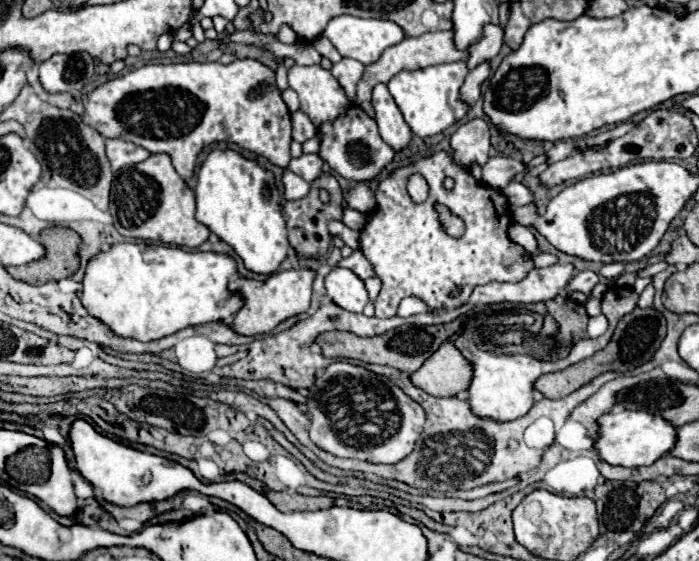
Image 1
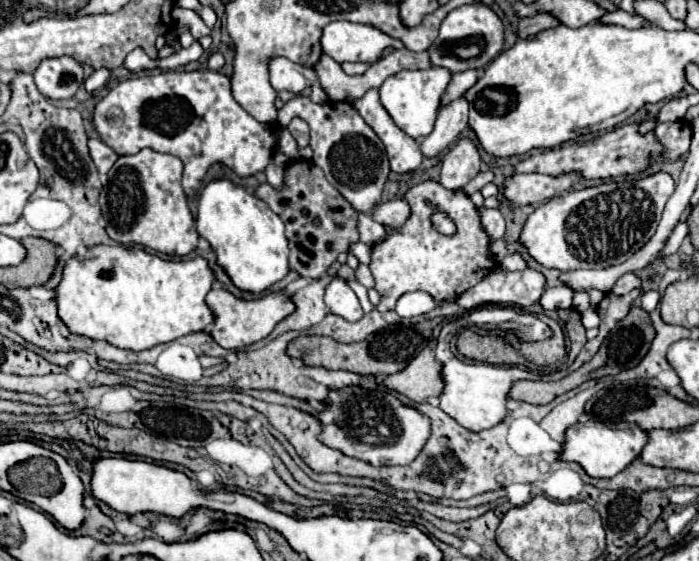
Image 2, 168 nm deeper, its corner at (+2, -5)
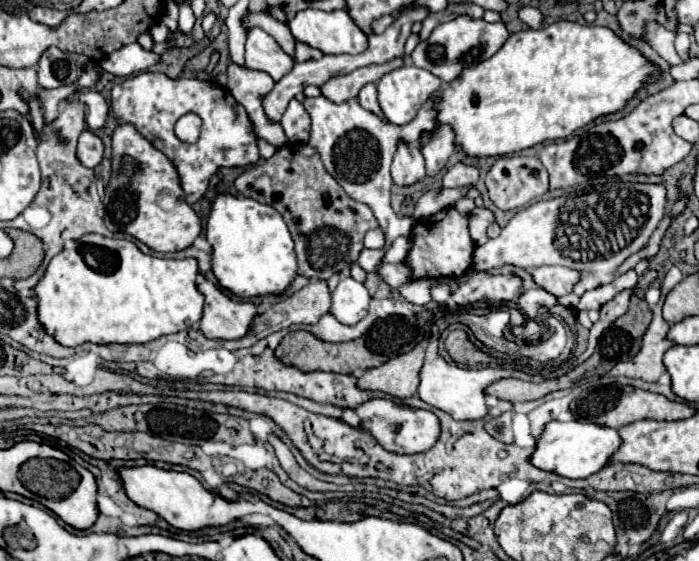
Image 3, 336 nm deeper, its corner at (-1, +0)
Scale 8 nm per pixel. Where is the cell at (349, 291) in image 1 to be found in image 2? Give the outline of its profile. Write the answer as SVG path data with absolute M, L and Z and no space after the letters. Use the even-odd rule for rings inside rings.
M336 276L328 284L324 302L326 302L326 306L328 306L328 310L332 314L338 314L348 322L356 322L356 320L360 320L364 316L362 306L358 302L358 296L352 292L352 288L348 288L344 284L344 280L340 276Z

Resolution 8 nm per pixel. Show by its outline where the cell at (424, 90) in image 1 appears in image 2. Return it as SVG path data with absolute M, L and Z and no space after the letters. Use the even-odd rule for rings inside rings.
M442 68L402 70L384 80L380 86L380 102L394 120L394 124L414 140L422 140L434 128L434 118L440 108L440 96L450 82L450 72Z

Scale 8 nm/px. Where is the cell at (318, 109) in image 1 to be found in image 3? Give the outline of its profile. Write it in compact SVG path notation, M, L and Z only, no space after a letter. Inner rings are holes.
M253 27L247 31L247 43L245 43L245 67L265 71L275 81L279 81L289 69L293 69L295 59L287 55L279 43L265 33L259 27Z

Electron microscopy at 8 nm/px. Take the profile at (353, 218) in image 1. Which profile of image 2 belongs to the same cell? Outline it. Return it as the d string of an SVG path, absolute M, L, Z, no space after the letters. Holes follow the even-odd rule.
M358 214L358 230L360 230L360 242L368 246L376 246L386 238L386 228L372 220L368 214Z

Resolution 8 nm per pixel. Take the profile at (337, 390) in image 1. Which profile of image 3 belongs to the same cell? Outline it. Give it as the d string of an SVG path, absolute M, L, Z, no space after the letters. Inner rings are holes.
M375 397L369 399L365 403L361 403L357 409L357 415L361 419L361 429L365 429L367 433L371 433L377 443L391 451L391 453L399 453L399 455L413 455L413 453L423 453L427 449L431 449L435 445L435 441L439 439L439 419L425 409L411 409L405 405L397 405L387 397Z

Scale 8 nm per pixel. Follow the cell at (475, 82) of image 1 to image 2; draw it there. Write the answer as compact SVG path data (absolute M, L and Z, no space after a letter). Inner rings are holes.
M458 98L456 102L444 106L438 112L434 130L420 140L420 150L426 158L442 154L446 148L454 146L460 138L460 132L468 126L468 102Z

